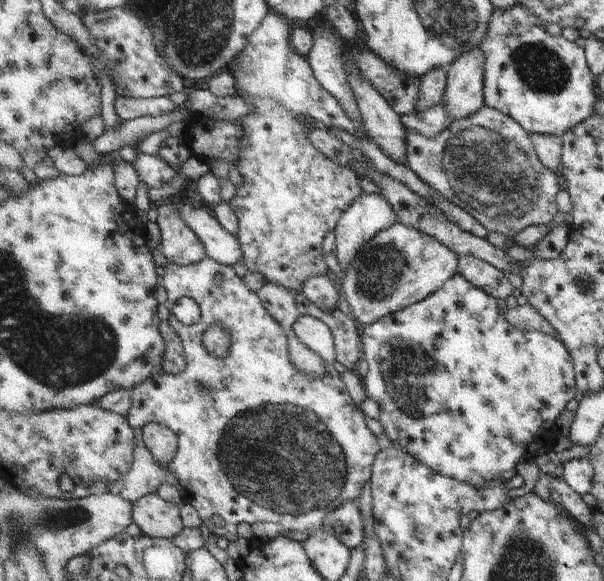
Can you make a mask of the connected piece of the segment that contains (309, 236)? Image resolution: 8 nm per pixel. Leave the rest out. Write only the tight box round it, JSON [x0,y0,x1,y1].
[229,96,364,293]

